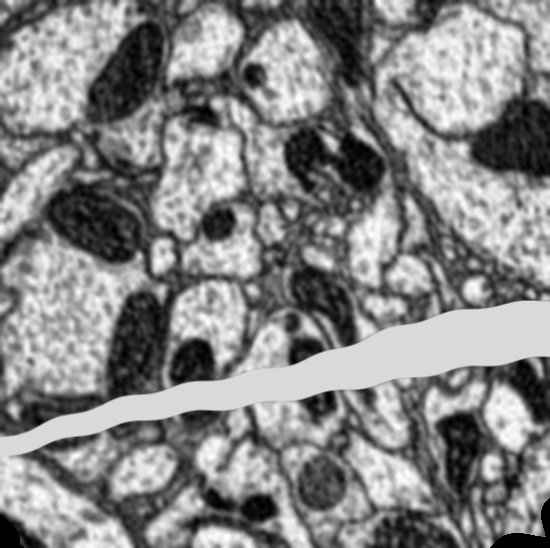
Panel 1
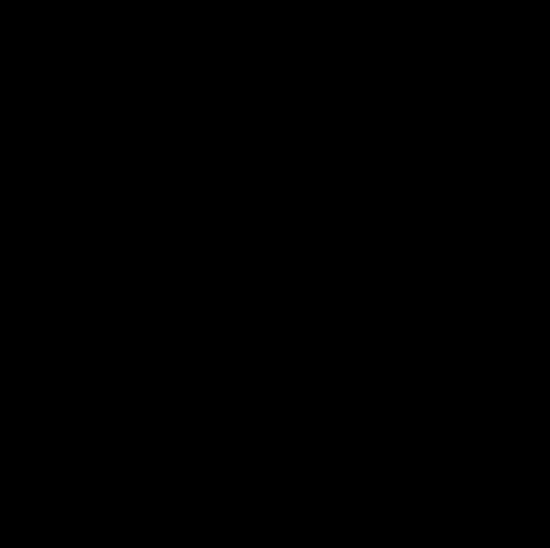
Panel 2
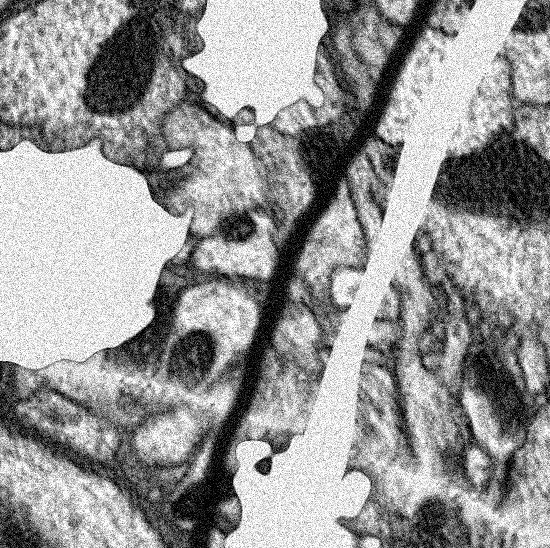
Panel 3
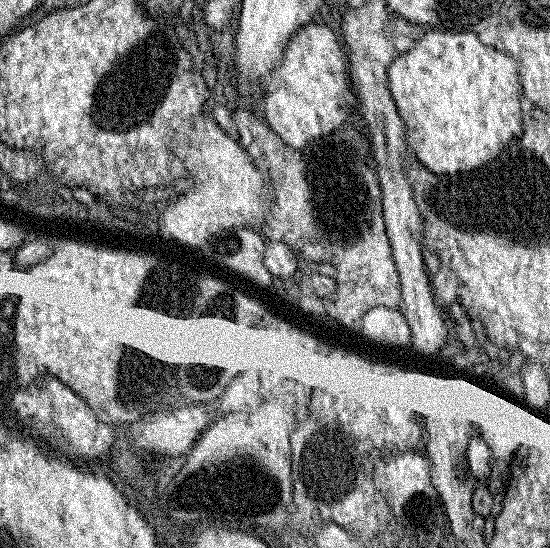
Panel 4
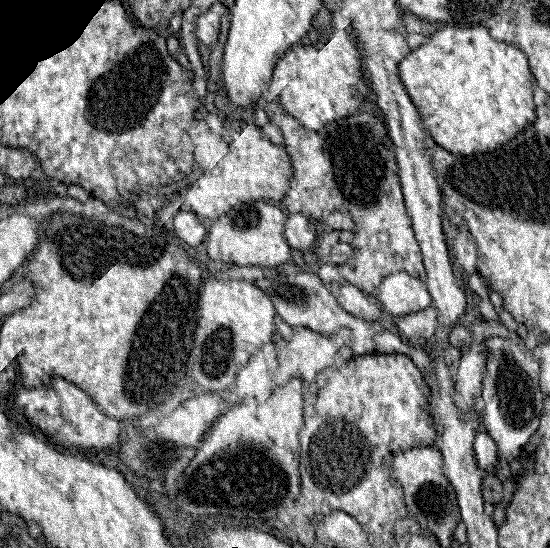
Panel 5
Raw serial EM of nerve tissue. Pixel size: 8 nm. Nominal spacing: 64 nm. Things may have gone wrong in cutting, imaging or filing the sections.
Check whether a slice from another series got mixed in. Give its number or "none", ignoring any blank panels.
none

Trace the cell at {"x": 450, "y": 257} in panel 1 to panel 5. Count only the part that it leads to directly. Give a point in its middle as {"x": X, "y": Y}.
{"x": 467, "y": 247}

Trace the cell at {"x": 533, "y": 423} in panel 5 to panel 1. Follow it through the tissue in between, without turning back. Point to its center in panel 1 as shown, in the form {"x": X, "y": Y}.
{"x": 522, "y": 409}

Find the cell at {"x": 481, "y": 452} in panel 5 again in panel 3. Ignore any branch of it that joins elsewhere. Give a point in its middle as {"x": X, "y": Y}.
{"x": 478, "y": 465}

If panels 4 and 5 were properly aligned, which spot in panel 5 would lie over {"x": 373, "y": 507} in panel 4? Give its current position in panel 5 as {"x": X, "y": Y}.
{"x": 383, "y": 495}

